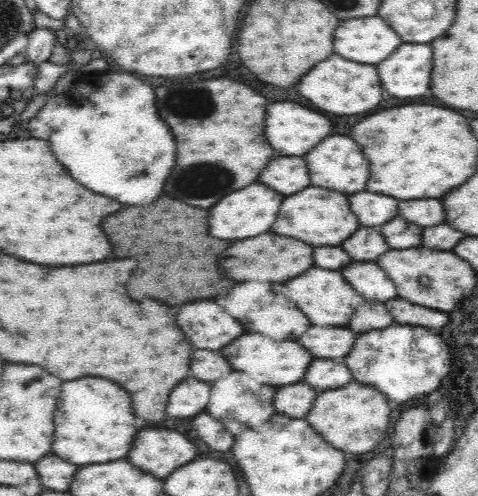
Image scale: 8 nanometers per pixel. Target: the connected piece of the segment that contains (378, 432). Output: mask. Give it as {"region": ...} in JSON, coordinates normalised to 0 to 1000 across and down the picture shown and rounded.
{"region":[[[741,766],[711,782],[667,790],[634,845],[703,907],[757,915],[782,903],[803,883],[816,815],[785,782]]]}

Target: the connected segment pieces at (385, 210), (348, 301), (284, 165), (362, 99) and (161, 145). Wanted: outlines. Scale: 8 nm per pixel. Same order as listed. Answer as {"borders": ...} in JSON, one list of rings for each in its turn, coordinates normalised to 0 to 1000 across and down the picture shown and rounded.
{"borders":[[[[745,387],[728,395],[732,423],[753,456],[795,456],[828,435],[828,403],[778,387]]],[[[649,540],[644,548],[603,565],[594,577],[603,585],[598,597],[657,657],[724,657],[732,637],[757,613],[757,601],[745,589],[736,589],[736,581],[728,581],[728,573],[720,569],[715,552],[699,544]]],[[[573,319],[561,323],[540,355],[540,367],[565,375],[586,395],[611,395],[644,375],[644,347],[632,319]]],[[[703,109],[686,113],[669,129],[657,129],[623,165],[623,185],[640,202],[649,202],[669,222],[690,222],[699,230],[757,230],[799,202],[795,165],[787,153],[787,137],[770,129],[741,129]]],[[[226,145],[163,151],[146,177],[96,204],[61,242],[59,260],[71,278],[105,286],[117,323],[138,339],[151,363],[205,387],[209,395],[238,399],[268,415],[314,411],[335,391],[339,371],[364,331],[364,282],[347,250],[339,250],[326,234],[322,185],[276,149]]]]}

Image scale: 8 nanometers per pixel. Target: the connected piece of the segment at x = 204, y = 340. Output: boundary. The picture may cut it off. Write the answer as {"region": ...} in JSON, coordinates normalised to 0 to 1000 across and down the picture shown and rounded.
{"region":[[[435,605],[377,617],[368,653],[397,698],[414,706],[458,708],[469,694],[506,673],[502,653]]]}

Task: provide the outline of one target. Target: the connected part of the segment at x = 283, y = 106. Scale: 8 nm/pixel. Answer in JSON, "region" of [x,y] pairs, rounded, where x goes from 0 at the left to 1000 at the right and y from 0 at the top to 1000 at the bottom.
{"region":[[[577,206],[561,210],[552,238],[552,274],[582,315],[636,315],[649,298],[657,298],[678,274],[690,270],[690,242],[628,214],[615,206]]]}

